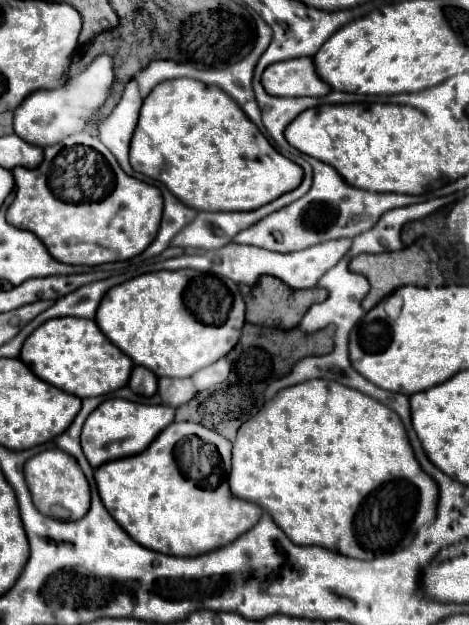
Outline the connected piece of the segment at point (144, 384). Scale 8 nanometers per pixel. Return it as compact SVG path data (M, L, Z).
M135 367L129 379L129 387L139 395L151 397L157 391L157 375L145 367Z

